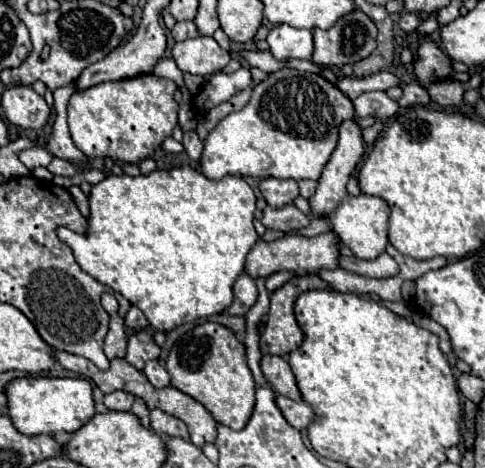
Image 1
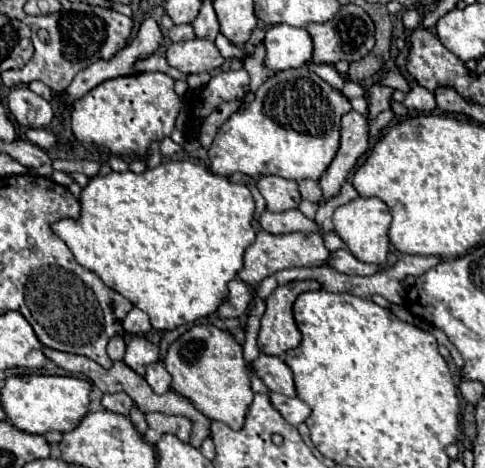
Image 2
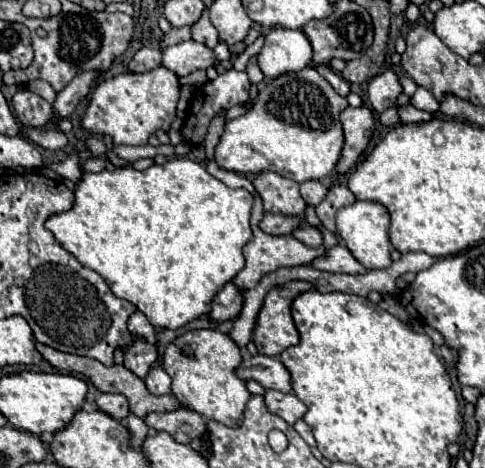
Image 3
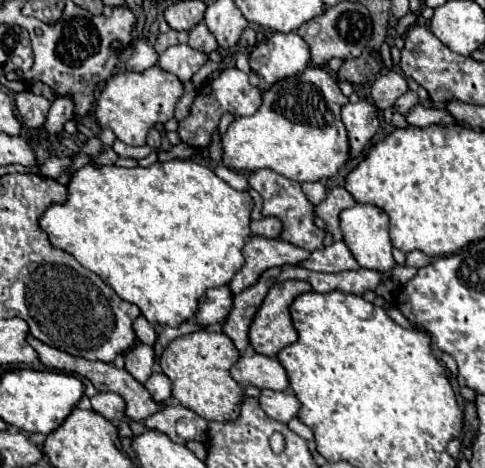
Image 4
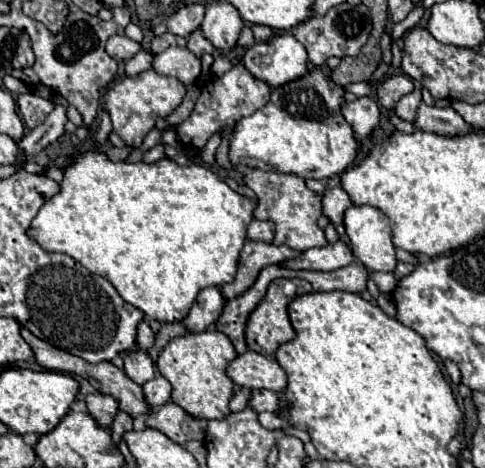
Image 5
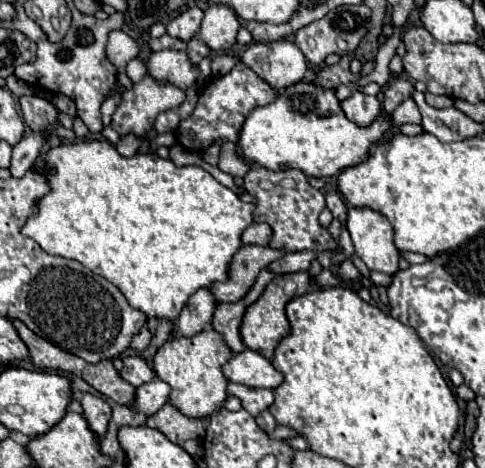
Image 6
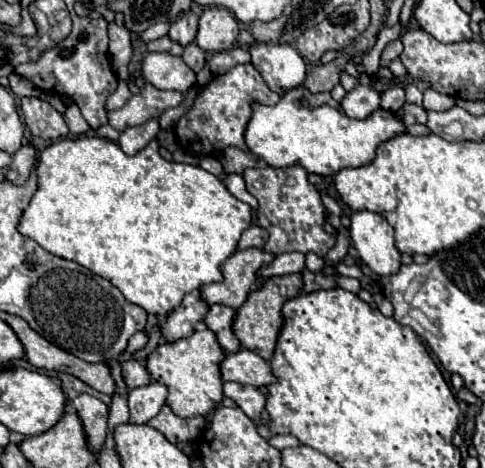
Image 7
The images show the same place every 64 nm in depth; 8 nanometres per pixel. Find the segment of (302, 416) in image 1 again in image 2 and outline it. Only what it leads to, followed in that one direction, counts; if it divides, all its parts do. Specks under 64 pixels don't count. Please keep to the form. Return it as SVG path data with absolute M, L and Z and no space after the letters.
M270 392L270 404L282 414L282 418L292 424L292 426L298 426L302 424L308 416L310 416L310 408L300 400L300 398L290 398L290 396L284 396L284 394L278 394L278 392Z

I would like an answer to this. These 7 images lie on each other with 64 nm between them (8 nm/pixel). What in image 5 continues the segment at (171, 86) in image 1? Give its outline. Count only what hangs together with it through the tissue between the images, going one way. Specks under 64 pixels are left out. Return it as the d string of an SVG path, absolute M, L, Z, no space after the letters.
M146 70L136 78L124 76L120 82L112 84L106 92L104 108L110 112L114 132L130 146L138 148L144 136L154 128L158 116L168 116L184 100L184 86L170 76L160 76L154 70Z

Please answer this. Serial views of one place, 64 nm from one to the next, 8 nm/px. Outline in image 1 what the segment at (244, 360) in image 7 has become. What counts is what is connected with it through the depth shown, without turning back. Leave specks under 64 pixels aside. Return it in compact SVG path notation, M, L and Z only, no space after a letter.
M264 354L260 360L260 368L264 372L264 378L268 386L282 396L288 396L292 400L300 400L300 390L296 386L294 374L290 370L290 364L282 356L270 356Z

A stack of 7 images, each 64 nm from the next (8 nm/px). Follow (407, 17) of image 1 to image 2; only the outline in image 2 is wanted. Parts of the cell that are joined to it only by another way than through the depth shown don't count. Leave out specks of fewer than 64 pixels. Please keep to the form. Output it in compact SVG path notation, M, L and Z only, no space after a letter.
M408 8L408 10L404 10L402 20L404 20L404 26L410 28L410 30L414 30L414 28L420 26L420 14L418 14L416 8Z

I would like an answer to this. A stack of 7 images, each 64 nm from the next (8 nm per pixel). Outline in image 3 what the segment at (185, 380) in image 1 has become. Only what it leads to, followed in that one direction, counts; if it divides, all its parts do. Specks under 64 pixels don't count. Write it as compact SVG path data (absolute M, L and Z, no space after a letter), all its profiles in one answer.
M192 330L166 346L162 368L172 378L172 394L182 406L220 424L238 426L242 422L244 406L250 400L246 384L234 374L240 362L240 348L228 334L218 330Z

